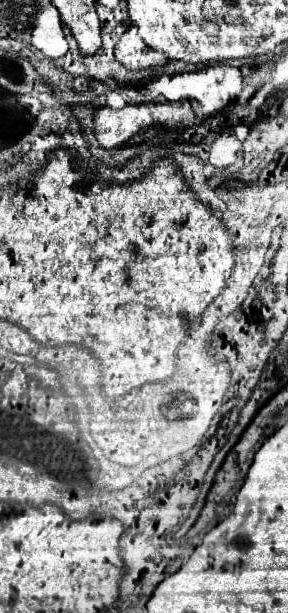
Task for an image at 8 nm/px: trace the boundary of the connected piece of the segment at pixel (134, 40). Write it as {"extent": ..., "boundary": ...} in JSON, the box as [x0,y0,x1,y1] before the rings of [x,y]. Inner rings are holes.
{"extent":[116,24,168,72],"boundary":[[[134,24],[118,40],[116,58],[126,70],[132,70],[132,72],[168,64],[166,56],[162,56],[160,52],[154,52],[150,46],[144,44],[144,40],[138,36],[138,28]]]}

